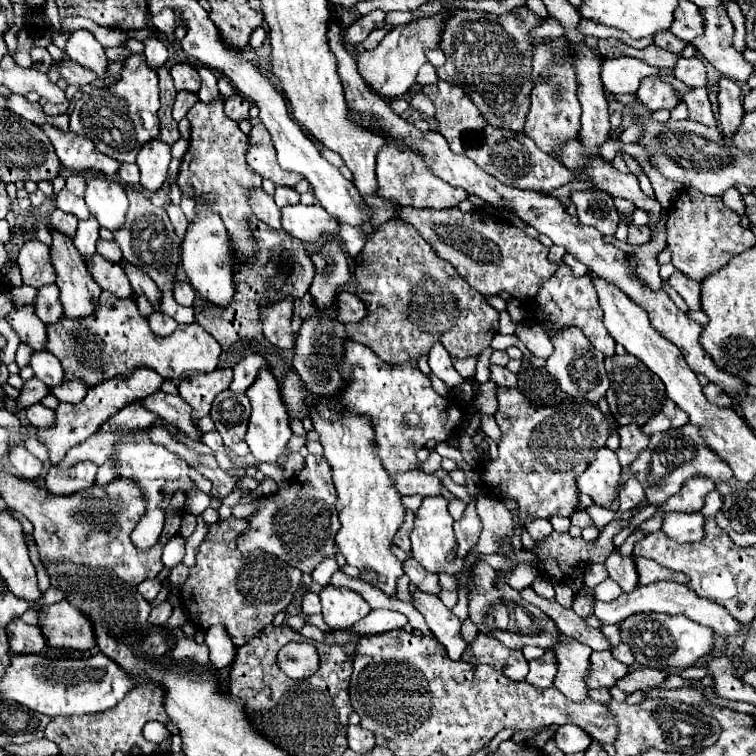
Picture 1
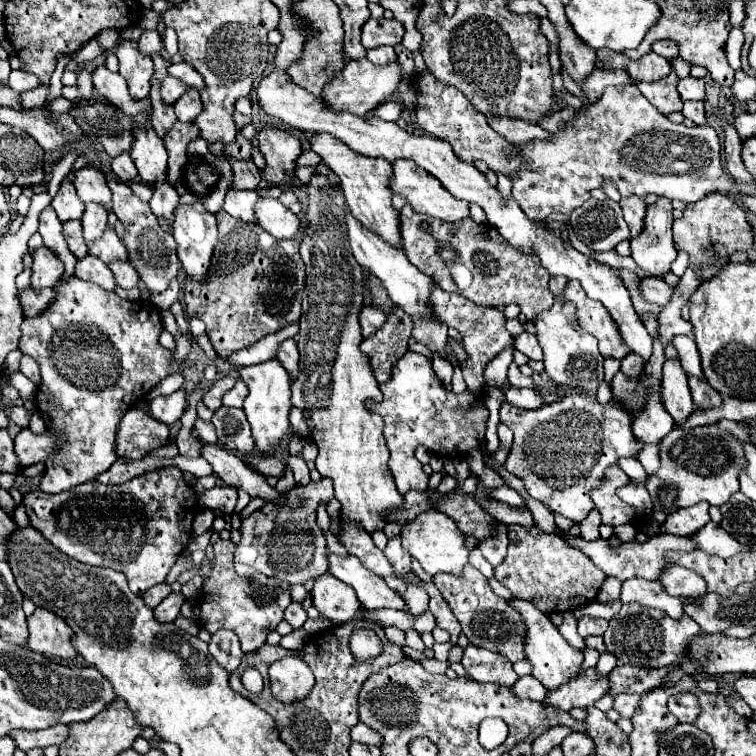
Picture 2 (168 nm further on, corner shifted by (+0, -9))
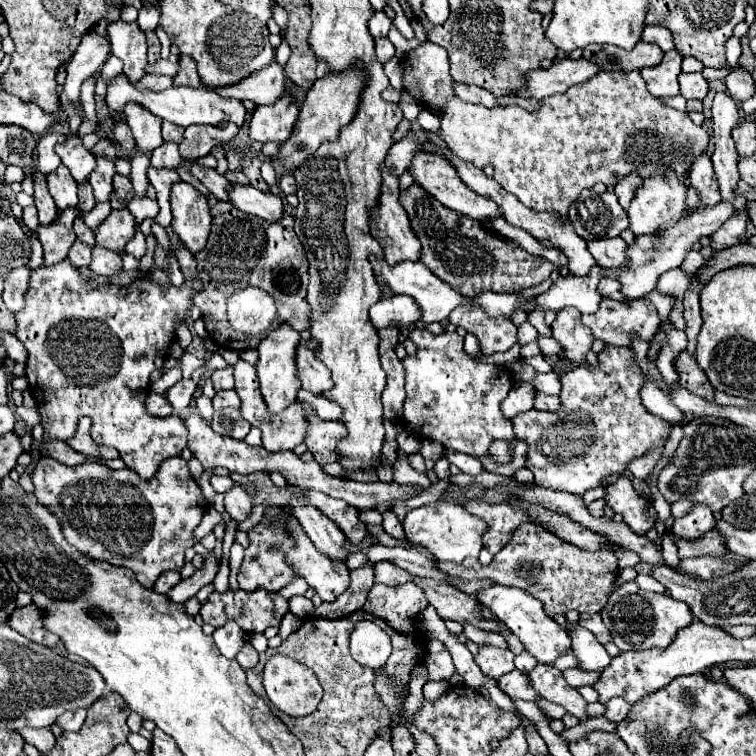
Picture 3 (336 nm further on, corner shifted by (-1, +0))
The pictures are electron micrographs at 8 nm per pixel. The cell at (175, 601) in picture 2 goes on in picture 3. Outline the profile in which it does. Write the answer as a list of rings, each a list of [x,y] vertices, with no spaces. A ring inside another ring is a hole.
[[[215,554],[203,556],[203,560],[205,560],[205,564],[203,564],[201,570],[197,570],[191,578],[181,580],[177,586],[173,586],[173,588],[167,592],[169,600],[173,600],[175,604],[183,604],[185,600],[193,598],[205,584],[213,582],[213,578],[215,578],[215,574],[217,574],[217,570],[219,570],[219,560],[217,560]]]

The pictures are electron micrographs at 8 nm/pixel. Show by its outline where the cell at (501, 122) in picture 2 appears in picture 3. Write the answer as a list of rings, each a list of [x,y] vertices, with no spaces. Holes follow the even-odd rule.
[[[455,84],[455,92],[457,96],[463,100],[463,102],[471,102],[471,104],[481,104],[481,106],[487,106],[487,108],[495,108],[499,106],[497,104],[497,98],[483,90],[483,88],[477,88],[477,86],[467,86],[467,84]]]

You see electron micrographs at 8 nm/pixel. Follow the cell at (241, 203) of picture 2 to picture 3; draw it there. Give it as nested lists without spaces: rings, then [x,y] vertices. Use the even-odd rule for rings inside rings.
[[[193,162],[193,166],[191,166],[191,174],[193,174],[197,180],[201,180],[201,182],[205,184],[205,188],[211,190],[211,192],[217,196],[217,200],[229,202],[231,182],[229,182],[225,176],[217,174],[217,172],[211,170],[211,168],[201,168],[201,166],[197,166],[195,162]]]

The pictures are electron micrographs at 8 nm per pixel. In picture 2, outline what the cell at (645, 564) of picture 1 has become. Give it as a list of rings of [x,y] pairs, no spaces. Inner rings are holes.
[[[672,565],[670,569],[666,569],[660,577],[664,589],[676,597],[702,597],[706,595],[706,581],[690,571],[690,569],[684,569],[680,565]]]

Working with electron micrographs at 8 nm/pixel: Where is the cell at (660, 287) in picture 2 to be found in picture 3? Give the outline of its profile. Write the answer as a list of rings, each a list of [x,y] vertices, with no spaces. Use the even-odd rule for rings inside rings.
[[[621,236],[609,238],[609,240],[591,240],[589,244],[591,256],[597,260],[601,268],[609,270],[627,270],[627,242]]]

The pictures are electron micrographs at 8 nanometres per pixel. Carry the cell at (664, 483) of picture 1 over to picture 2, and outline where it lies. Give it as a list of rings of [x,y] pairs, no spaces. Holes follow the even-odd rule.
[[[720,421],[716,425],[708,425],[708,427],[694,427],[694,429],[674,429],[672,433],[668,433],[662,439],[662,447],[660,447],[660,469],[648,479],[648,493],[654,501],[654,511],[664,511],[664,513],[674,513],[682,507],[690,507],[696,505],[700,501],[706,501],[710,505],[724,505],[734,493],[740,491],[740,465],[744,465],[744,441],[754,443],[752,435],[748,431],[748,425],[742,425],[738,421]]]

